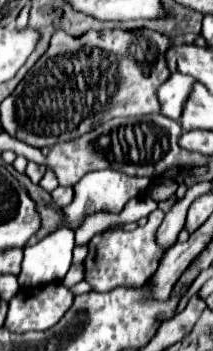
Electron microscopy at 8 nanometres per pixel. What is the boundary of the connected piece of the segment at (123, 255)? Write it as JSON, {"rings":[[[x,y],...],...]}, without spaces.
{"rings":[[[155,210],[147,216],[147,222],[143,226],[137,226],[133,232],[125,230],[113,230],[113,232],[101,232],[91,238],[89,242],[89,254],[85,258],[85,280],[93,286],[97,292],[109,292],[117,286],[129,288],[129,286],[143,286],[153,272],[159,266],[159,260],[163,256],[163,250],[155,244],[155,232],[163,220],[163,212]]]}

